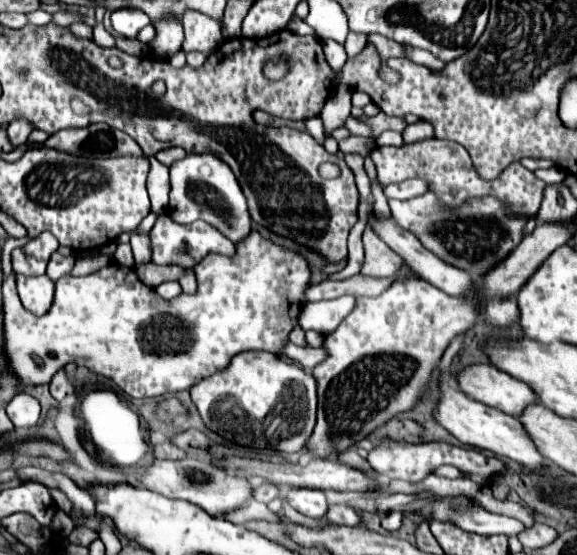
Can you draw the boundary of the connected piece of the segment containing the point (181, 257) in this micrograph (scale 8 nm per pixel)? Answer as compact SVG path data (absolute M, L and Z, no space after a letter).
M159 215L149 235L151 235L151 263L155 265L179 265L185 269L193 269L201 261L201 257L205 257L211 251L221 253L225 257L235 255L235 245L227 237L217 233L217 229L205 225L203 221L195 221L191 225L177 225L175 221L169 221L169 215Z

